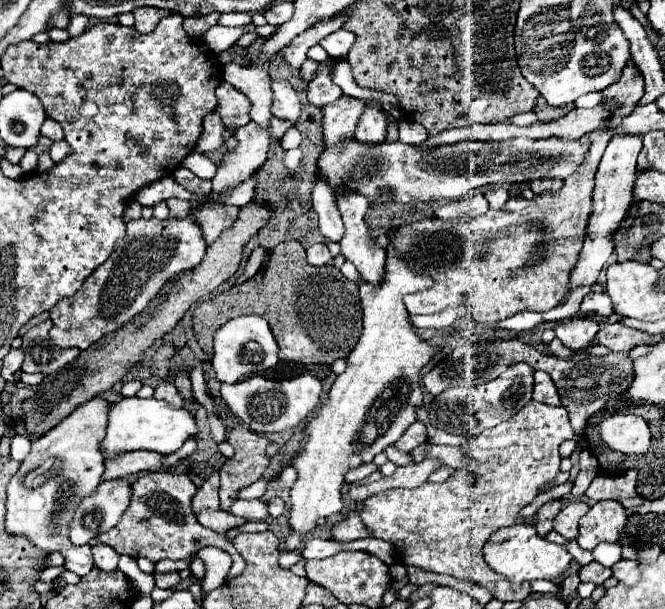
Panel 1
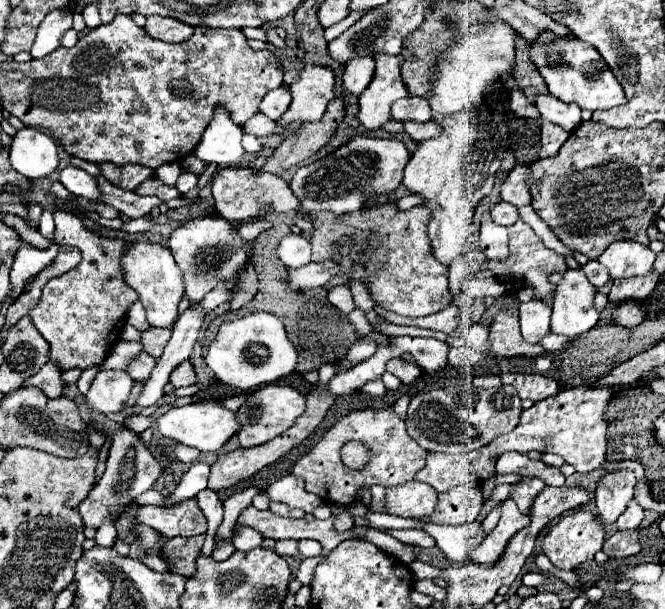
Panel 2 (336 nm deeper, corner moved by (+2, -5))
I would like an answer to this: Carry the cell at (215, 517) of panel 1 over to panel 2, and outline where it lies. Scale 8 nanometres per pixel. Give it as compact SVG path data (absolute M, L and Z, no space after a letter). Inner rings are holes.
M195 498L183 500L175 506L141 506L137 512L137 520L155 528L167 538L173 536L197 536L207 530L207 518L197 506Z

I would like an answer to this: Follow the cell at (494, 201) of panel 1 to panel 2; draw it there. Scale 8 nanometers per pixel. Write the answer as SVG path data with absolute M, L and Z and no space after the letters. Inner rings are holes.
M497 202L497 204L493 204L493 208L489 210L489 214L493 216L493 220L497 222L497 224L503 224L503 226L509 226L509 224L513 224L515 220L517 220L517 216L519 216L519 212L517 212L517 206L513 206L513 204L509 204L509 202Z

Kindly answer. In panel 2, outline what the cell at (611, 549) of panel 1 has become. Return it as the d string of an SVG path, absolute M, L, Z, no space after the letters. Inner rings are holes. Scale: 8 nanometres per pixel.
M635 498L629 502L629 506L627 506L627 510L619 516L619 520L615 522L615 526L617 526L617 530L621 530L621 532L627 532L627 530L637 530L639 528L639 524L641 524L641 520L644 518L644 509L635 502Z

